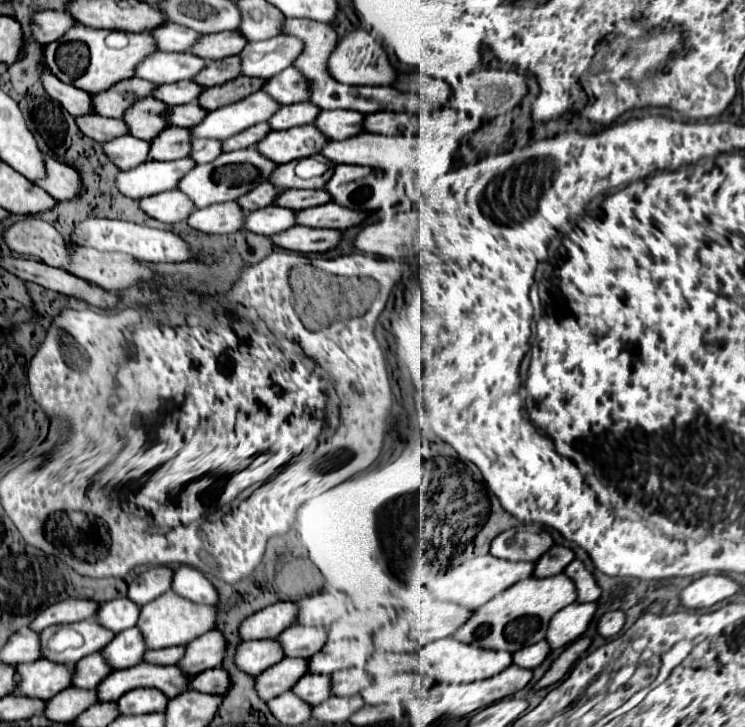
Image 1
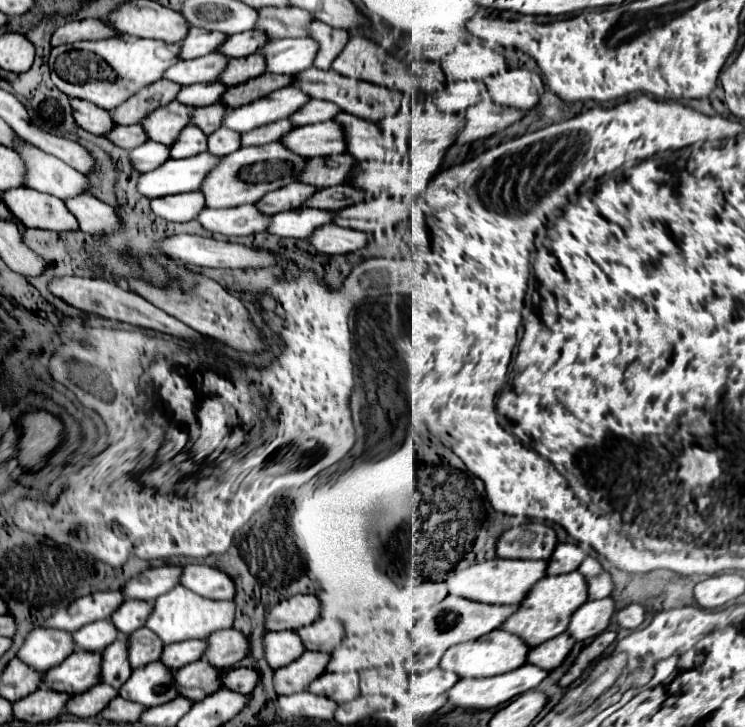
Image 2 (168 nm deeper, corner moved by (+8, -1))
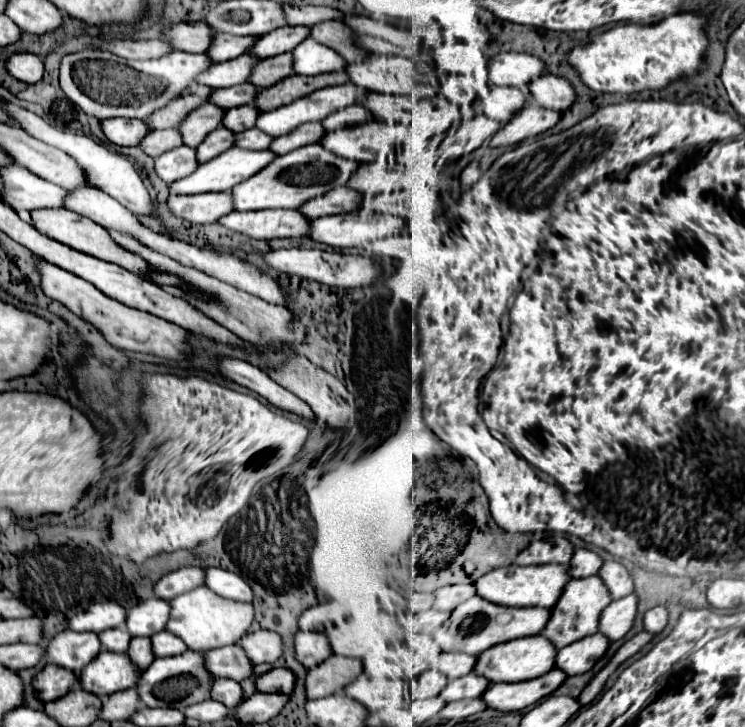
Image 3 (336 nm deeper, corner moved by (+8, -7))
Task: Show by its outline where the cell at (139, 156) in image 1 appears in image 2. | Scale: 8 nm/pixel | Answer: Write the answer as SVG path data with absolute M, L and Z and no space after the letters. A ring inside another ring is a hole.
M146 141L134 149L128 151L130 163L138 173L152 171L162 165L162 161L168 161L168 149L162 143L156 141Z

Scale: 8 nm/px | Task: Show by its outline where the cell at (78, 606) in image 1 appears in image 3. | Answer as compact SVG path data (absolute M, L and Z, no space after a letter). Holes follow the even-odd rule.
M104 601L104 603L94 603L86 611L78 613L70 621L70 629L100 633L106 629L122 627L124 623L126 623L126 609L114 601Z

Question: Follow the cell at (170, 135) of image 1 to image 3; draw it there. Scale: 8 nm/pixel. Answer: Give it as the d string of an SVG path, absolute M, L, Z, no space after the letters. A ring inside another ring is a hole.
M220 127L220 129L216 129L214 133L210 133L210 135L196 147L196 151L198 151L198 161L200 161L200 163L206 163L206 161L218 157L220 153L224 153L224 151L230 149L230 147L234 147L234 133L232 133L230 129Z

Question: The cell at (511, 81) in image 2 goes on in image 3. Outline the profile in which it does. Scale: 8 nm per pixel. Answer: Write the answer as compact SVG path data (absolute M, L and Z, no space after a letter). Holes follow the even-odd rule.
M546 73L528 83L528 91L536 105L556 111L566 111L576 103L576 91L566 77Z

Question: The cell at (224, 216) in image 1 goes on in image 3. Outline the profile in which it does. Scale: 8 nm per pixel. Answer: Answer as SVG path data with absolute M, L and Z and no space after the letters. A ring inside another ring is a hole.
M296 209L234 211L222 217L218 223L222 223L228 229L250 235L254 239L306 237L306 227L310 227L310 219L306 219Z

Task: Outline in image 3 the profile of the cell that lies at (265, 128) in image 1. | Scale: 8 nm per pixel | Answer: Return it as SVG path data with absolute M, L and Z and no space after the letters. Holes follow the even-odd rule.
M306 123L306 125L300 125L298 129L294 129L292 133L274 139L272 141L274 145L270 145L270 151L278 153L278 155L284 155L284 153L300 149L304 145L318 143L318 139L322 139L324 133L326 133L326 129L320 123Z

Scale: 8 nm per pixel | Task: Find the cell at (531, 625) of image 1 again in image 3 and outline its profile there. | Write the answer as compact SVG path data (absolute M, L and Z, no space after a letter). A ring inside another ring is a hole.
M598 575L594 577L586 577L586 579L570 579L568 585L564 587L564 593L560 597L560 601L554 605L552 609L552 617L546 625L546 629L542 631L544 637L548 637L558 649L584 639L588 635L594 635L600 631L600 613L604 611L604 607L610 605L610 591L606 591L606 585L602 583L602 579L598 579Z

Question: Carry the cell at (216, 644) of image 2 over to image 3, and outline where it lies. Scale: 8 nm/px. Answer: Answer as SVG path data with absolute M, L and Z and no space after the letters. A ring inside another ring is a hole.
M256 631L244 635L238 645L244 647L254 665L276 663L284 653L284 641L276 631Z

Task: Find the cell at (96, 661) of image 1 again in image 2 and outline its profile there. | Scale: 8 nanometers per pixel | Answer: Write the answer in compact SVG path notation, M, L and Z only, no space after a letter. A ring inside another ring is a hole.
M122 635L108 645L102 651L102 663L100 663L100 683L108 683L114 689L120 689L122 683L130 677L132 669L126 655L126 641L122 641Z

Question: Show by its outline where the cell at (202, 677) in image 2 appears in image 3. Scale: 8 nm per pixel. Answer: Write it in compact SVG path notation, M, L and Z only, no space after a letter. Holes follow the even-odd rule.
M214 679L210 697L234 709L242 701L242 687L238 681L232 681L232 679Z

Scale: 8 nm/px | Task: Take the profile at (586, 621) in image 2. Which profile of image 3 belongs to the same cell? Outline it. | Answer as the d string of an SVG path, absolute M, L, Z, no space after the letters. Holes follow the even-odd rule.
M628 595L628 597L622 597L618 601L612 601L602 611L600 631L612 641L622 639L634 625L636 609L638 609L638 597L636 595Z

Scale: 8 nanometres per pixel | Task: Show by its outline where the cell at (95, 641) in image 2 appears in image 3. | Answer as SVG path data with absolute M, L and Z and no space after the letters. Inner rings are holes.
M106 629L98 637L108 651L116 651L116 653L126 653L126 647L130 645L132 639L126 629Z

